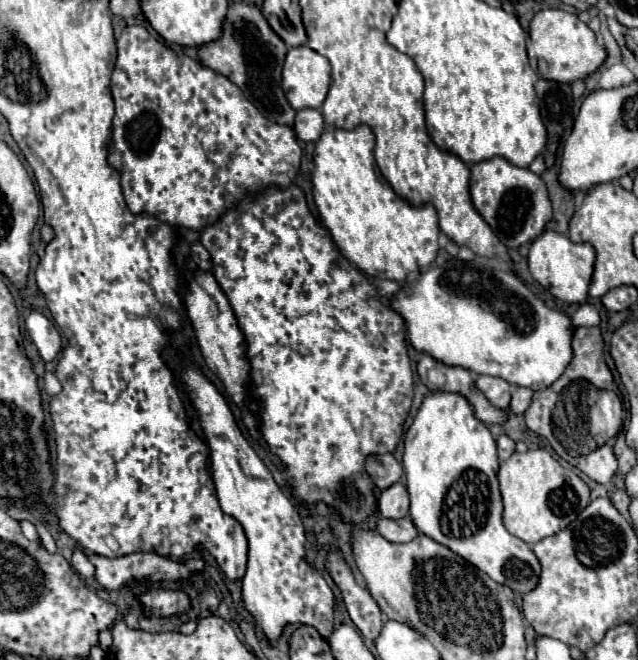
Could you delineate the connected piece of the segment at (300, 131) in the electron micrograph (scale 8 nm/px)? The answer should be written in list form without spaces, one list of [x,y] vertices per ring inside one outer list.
[[[301,109],[295,117],[295,133],[301,141],[317,141],[325,129],[319,109]]]

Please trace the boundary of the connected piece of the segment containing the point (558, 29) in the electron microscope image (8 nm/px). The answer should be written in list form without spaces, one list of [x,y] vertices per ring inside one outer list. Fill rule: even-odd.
[[[561,9],[539,11],[528,29],[527,54],[532,69],[543,79],[573,83],[593,75],[607,59],[605,49],[597,43],[595,33],[573,13]]]

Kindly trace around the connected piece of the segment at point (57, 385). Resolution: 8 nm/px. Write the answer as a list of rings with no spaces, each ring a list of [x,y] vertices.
[[[45,372],[44,376],[44,388],[48,395],[54,396],[62,391],[62,385],[52,372]]]

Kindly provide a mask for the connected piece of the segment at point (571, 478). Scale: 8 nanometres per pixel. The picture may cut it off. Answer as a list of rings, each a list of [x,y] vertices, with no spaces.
[[[545,449],[513,453],[499,469],[499,489],[503,495],[503,523],[507,531],[529,545],[559,533],[587,507],[589,487],[569,469],[563,469]]]

